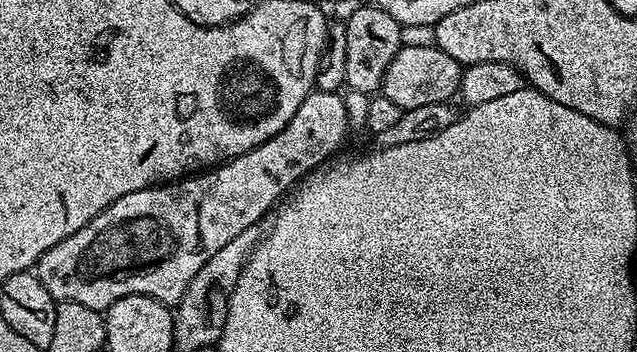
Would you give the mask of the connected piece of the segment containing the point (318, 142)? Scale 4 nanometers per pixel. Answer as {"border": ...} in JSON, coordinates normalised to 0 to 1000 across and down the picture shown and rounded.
{"border":[[[493,253],[476,287],[476,298],[469,298],[463,332],[457,332],[457,344],[451,344],[451,355],[432,389],[413,401],[413,412],[407,412],[380,440],[370,440],[369,449],[358,452],[356,460],[333,480],[323,480],[314,491],[303,491],[289,509],[267,514],[257,526],[218,537],[212,548],[199,548],[199,560],[187,560],[187,571],[181,571],[173,588],[162,594],[162,605],[155,605],[141,634],[130,639],[130,651],[111,662],[111,673],[93,685],[93,696],[74,707],[74,719],[66,724],[57,750],[55,778],[64,790],[68,810],[74,821],[74,832],[80,832],[83,849],[97,861],[137,866],[137,878],[149,878],[160,889],[181,855],[187,855],[187,844],[199,844],[201,838],[229,838],[261,866],[278,864],[287,844],[287,832],[294,832],[294,810],[300,810],[306,776],[312,776],[312,764],[319,764],[319,753],[325,753],[325,741],[331,741],[331,730],[338,730],[338,719],[344,719],[344,707],[350,707],[350,696],[356,696],[356,685],[363,685],[363,673],[375,673],[375,662],[381,662],[381,651],[411,631],[418,619],[414,611],[422,597],[427,602],[436,585],[438,568],[449,545],[465,534],[480,497],[499,483],[505,469],[515,466],[527,443],[523,438],[534,423],[535,403],[540,401],[542,381],[548,372],[548,349],[551,349],[551,330],[542,307],[543,284],[540,278],[534,281],[535,276],[527,259],[499,259]]]}

